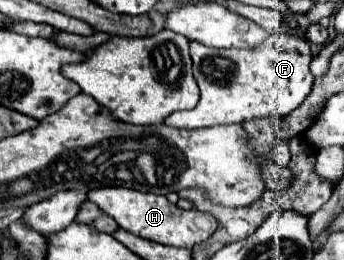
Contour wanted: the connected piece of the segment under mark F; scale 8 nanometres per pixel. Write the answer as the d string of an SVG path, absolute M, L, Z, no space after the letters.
M290 33L270 35L254 51L246 49L212 49L190 43L194 79L200 87L200 101L192 111L176 111L166 125L180 129L198 129L214 125L244 123L262 117L286 117L308 97L312 89L310 61L312 51L306 39Z

